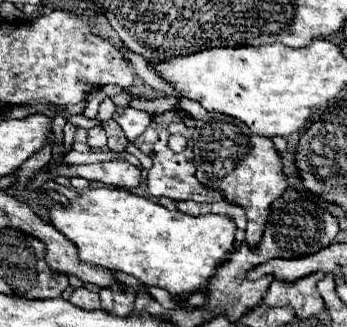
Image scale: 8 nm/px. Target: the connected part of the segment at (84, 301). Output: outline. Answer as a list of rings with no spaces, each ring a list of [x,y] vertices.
[[[76,288],[70,296],[70,302],[82,310],[100,310],[100,298],[96,292],[90,292],[86,288]]]

